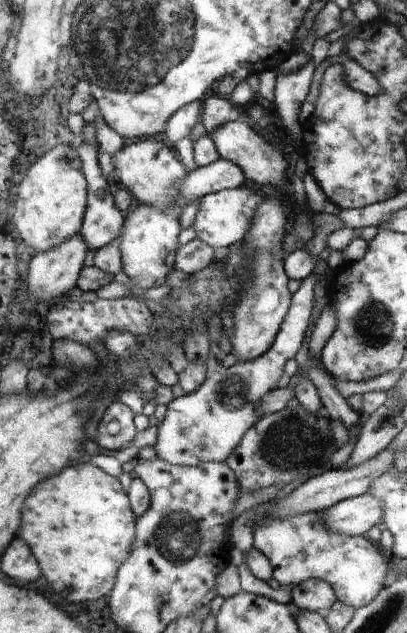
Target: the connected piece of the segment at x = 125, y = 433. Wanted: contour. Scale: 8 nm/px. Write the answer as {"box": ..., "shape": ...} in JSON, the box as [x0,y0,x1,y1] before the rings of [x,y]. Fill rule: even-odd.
{"box":[98,401,136,450],"shape":[[[112,401],[98,424],[98,444],[108,450],[128,447],[136,436],[134,414],[121,401]]]}

